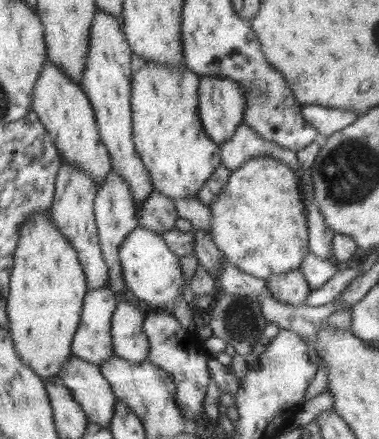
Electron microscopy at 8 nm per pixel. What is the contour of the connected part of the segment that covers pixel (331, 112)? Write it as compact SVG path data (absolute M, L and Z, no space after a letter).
M306 105L301 107L301 117L312 124L319 133L319 140L323 142L336 131L341 131L361 115L356 111L328 109L320 105Z

